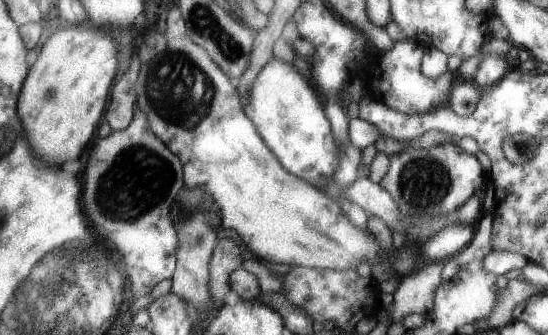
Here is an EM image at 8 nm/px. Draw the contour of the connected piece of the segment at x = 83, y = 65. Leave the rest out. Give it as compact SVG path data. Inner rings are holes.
M82 24L62 25L46 40L31 68L31 78L19 94L19 114L23 114L23 128L31 134L37 158L49 166L81 159L106 112L117 66L117 48L105 32L83 28Z

